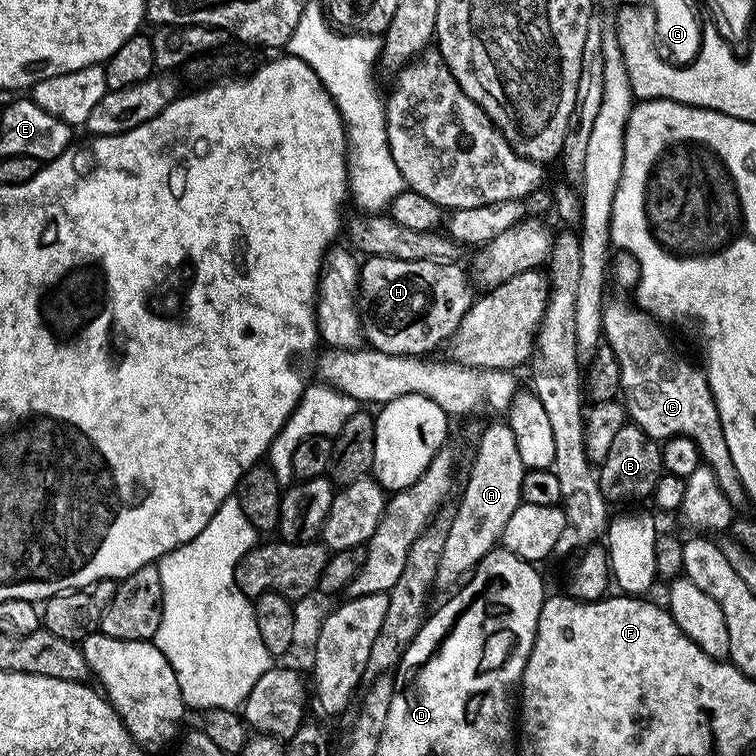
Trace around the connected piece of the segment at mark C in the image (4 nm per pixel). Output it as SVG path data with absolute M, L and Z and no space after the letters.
M609 299L602 314L603 339L612 347L618 358L618 366L622 370L622 403L630 417L631 423L641 428L651 440L663 442L675 436L685 436L698 446L701 461L718 478L718 486L722 486L722 494L734 506L745 503L744 487L738 478L738 470L734 470L734 458L730 458L730 446L726 446L726 434L722 434L722 422L718 414L718 406L712 397L712 391L703 371L696 368L672 345L665 329L655 316L648 315L643 308L627 304L624 300Z

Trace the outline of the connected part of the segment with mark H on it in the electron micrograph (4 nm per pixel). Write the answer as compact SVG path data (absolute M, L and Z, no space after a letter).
M370 256L360 266L360 291L358 307L364 326L364 339L377 352L395 356L427 357L439 344L447 345L458 330L462 318L470 310L474 299L474 285L469 273L460 269L459 263L443 264L426 262L406 262L389 256Z

